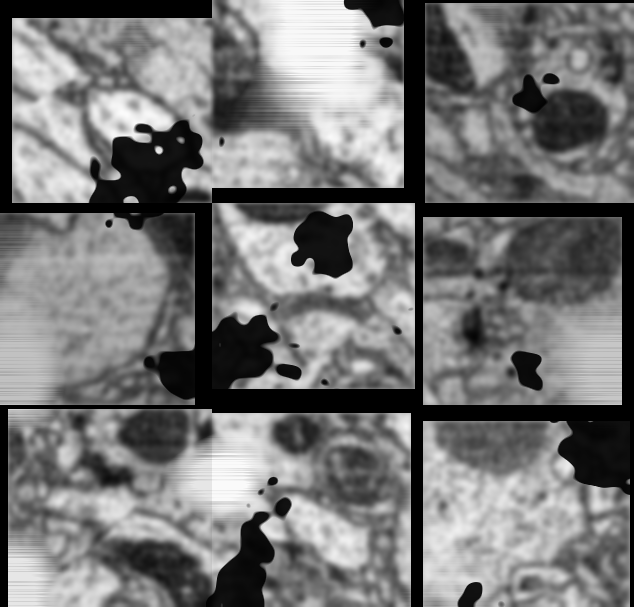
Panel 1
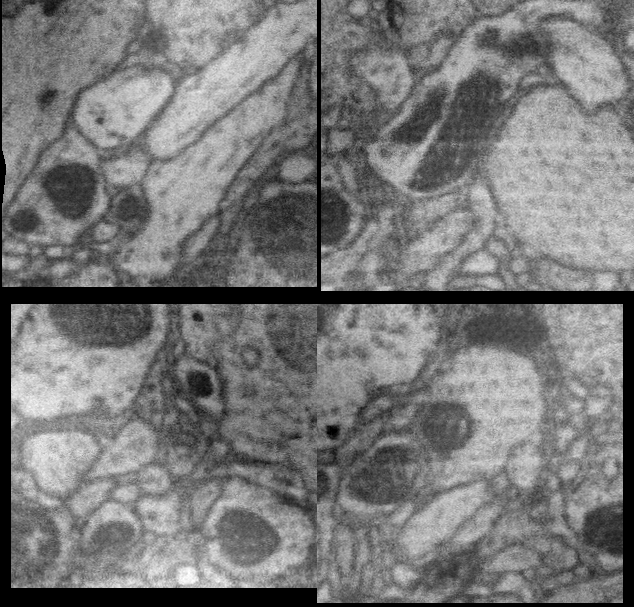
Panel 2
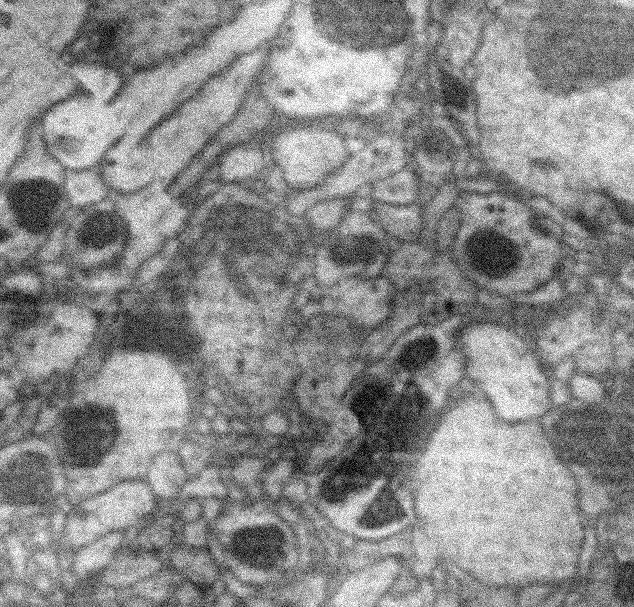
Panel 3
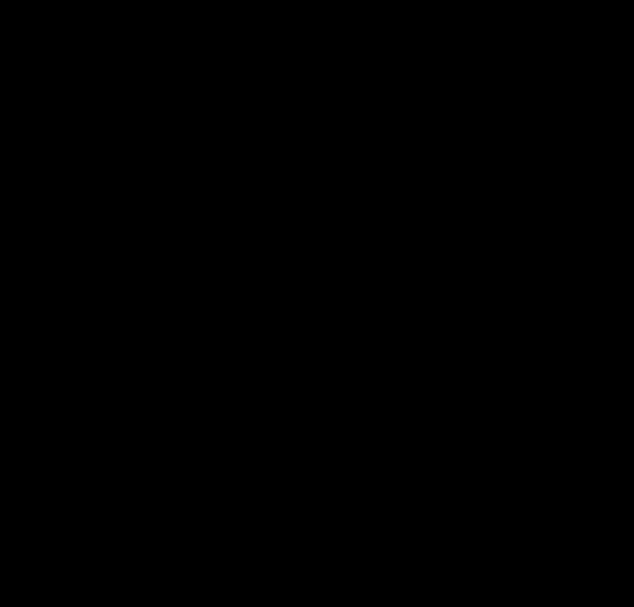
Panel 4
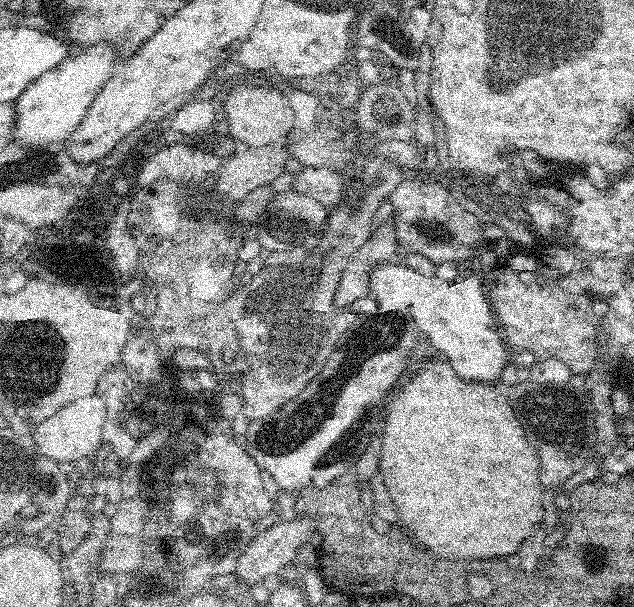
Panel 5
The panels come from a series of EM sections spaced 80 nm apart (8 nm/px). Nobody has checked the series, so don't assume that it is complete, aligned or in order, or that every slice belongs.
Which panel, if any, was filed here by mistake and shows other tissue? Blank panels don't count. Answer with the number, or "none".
none

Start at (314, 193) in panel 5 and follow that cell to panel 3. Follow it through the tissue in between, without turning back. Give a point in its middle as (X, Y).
(402, 223)

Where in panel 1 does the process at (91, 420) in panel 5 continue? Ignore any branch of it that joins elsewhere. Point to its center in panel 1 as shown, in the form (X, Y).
(338, 542)

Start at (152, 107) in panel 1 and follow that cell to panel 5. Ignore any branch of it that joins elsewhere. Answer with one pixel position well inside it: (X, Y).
(0, 64)

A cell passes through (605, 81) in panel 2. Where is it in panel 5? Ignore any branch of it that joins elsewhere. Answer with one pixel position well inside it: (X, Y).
(450, 307)

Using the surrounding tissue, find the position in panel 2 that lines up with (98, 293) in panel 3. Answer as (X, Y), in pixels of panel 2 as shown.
(135, 276)

